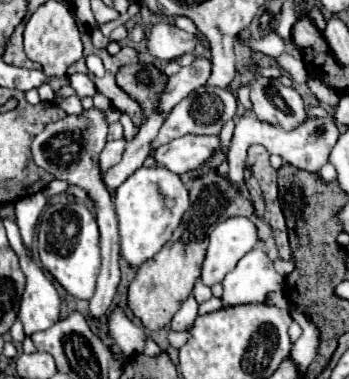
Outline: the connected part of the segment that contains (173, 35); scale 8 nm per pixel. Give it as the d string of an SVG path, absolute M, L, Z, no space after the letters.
M160 21L146 31L146 47L152 57L172 61L184 53L190 53L196 47L196 37L176 25Z

